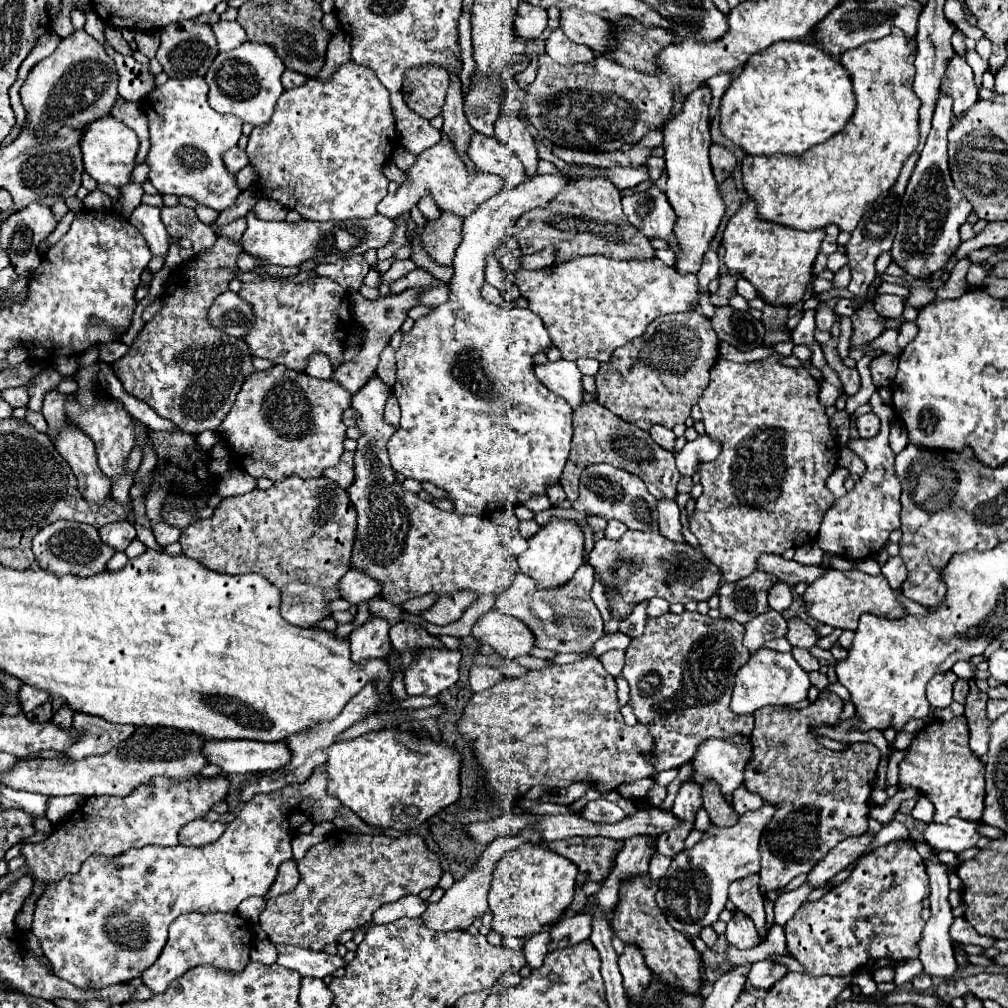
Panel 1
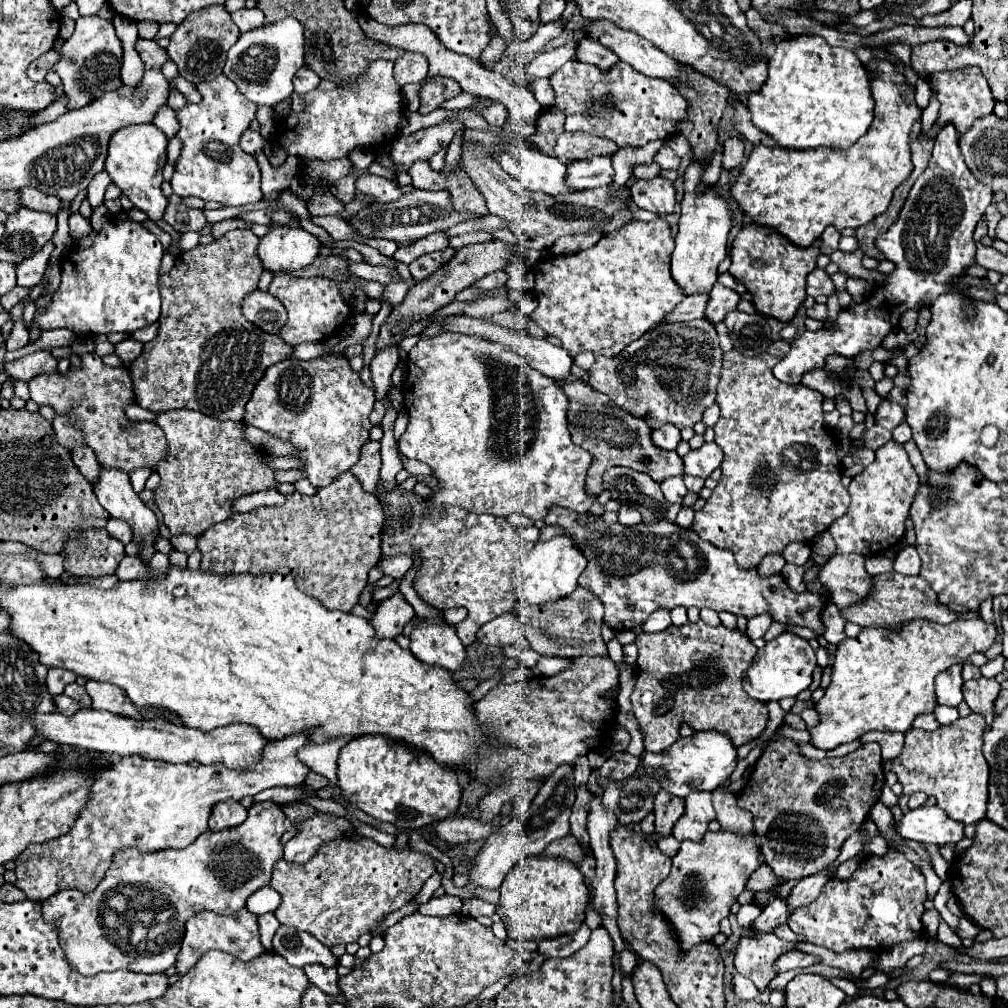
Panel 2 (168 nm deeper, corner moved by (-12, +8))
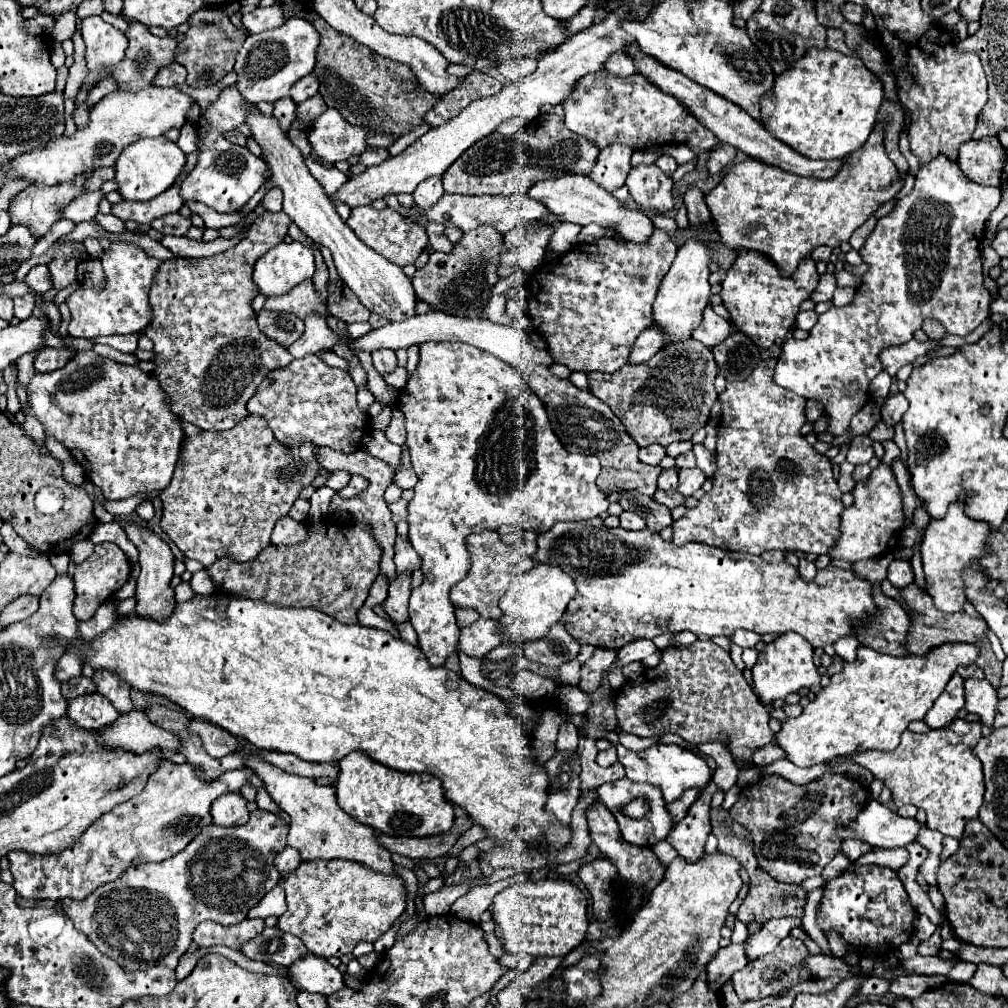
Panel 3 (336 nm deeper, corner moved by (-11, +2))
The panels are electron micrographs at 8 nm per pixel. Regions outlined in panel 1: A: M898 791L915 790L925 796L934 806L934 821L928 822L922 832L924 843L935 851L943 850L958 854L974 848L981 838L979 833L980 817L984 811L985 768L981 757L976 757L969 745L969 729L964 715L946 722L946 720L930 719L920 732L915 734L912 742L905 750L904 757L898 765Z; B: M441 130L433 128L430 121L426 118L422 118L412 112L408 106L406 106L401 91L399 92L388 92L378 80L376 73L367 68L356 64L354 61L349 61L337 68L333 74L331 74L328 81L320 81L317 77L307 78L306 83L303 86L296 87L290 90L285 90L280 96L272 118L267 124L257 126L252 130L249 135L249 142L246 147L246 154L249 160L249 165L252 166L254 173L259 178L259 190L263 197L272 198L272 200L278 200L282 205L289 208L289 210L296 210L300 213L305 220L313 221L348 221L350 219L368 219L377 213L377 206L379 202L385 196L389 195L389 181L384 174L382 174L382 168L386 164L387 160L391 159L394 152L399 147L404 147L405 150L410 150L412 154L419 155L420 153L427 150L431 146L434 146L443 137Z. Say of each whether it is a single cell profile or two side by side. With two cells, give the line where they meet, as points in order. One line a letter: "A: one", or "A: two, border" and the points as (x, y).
A: two, border (934, 821), (944, 822), (955, 816), (968, 821), (979, 822)
B: two, border (391, 93), (389, 101), (399, 146)

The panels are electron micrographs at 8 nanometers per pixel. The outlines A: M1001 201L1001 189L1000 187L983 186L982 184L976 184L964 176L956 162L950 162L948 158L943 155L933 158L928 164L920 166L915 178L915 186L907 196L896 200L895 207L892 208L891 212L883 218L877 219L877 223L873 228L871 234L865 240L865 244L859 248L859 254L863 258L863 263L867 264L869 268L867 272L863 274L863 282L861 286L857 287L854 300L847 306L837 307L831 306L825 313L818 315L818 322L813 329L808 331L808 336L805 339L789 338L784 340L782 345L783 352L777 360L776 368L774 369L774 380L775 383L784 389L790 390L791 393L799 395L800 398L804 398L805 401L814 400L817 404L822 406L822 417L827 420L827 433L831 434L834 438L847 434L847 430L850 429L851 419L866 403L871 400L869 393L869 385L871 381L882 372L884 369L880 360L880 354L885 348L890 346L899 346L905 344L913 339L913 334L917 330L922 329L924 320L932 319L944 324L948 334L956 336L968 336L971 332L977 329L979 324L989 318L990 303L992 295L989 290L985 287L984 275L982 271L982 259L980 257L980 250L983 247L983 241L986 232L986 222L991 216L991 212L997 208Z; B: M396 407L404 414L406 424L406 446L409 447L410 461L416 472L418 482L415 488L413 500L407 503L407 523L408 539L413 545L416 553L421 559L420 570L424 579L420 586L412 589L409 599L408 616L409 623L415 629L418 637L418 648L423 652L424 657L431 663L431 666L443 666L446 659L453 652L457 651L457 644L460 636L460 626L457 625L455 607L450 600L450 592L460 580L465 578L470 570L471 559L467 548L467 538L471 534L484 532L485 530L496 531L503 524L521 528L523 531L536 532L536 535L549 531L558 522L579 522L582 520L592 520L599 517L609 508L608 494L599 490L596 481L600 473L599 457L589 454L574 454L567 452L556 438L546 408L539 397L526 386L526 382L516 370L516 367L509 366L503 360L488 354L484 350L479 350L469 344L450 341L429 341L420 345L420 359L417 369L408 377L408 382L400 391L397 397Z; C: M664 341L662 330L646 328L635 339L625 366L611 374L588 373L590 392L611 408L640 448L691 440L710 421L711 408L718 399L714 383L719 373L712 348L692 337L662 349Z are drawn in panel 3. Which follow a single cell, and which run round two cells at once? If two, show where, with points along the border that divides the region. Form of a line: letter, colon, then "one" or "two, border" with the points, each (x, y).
A: one
B: one
C: two, border (661, 349), (645, 361), (637, 364), (626, 364)

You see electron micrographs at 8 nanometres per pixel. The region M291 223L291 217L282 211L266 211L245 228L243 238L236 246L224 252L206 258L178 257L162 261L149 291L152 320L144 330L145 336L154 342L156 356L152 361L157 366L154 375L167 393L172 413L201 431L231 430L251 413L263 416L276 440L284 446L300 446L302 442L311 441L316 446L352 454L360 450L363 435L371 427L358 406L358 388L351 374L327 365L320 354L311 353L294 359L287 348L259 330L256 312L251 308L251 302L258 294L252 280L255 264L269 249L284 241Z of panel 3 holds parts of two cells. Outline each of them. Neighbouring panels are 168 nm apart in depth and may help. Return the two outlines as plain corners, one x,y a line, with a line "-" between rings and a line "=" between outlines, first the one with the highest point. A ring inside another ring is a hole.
266,211
245,228
243,238
236,246
206,258
178,257
162,261
155,272
148,298
152,320
144,333
154,342
156,356
152,361
157,366
154,375
167,393
172,413
180,421
194,424
201,431
231,430
249,416
248,401
267,374
289,365
294,359
287,348
259,330
256,312
251,308
251,302
258,294
252,280
255,264
269,249
284,241
291,223
291,217
282,211
=
306,354
283,368
271,370
248,401
248,411
263,416
276,440
284,446
311,441
316,446
352,454
360,450
363,435
371,429
358,406
355,386
348,371
327,365
320,354

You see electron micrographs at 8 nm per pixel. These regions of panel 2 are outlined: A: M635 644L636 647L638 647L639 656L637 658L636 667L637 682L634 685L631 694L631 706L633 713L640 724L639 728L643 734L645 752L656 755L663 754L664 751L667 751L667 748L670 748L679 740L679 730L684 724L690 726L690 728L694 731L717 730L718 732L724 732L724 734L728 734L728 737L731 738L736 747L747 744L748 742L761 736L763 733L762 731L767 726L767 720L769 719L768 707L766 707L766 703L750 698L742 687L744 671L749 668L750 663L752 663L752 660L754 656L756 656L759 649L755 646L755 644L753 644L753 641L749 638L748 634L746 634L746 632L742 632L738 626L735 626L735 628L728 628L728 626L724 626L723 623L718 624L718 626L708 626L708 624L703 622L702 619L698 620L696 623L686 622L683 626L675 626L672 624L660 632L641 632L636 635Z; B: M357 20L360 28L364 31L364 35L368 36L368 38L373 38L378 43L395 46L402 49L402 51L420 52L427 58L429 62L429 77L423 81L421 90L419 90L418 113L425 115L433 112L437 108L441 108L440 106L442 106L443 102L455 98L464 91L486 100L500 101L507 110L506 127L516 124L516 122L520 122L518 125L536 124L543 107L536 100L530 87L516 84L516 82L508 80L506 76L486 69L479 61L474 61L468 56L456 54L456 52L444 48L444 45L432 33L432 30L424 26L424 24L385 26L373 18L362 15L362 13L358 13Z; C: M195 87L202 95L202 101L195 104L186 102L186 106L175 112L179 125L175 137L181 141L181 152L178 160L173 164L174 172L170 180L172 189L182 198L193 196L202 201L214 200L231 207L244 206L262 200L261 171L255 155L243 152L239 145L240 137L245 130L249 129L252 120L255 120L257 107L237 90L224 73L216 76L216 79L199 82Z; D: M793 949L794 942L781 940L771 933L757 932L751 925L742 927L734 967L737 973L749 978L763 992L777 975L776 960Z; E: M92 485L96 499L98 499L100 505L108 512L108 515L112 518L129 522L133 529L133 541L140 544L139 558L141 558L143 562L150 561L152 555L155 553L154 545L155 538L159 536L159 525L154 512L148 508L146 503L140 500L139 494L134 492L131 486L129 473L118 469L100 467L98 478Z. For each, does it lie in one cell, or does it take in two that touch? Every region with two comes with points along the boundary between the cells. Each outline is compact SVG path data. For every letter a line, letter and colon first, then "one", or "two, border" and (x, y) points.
A: one
B: two, border (429, 76), (436, 74), (446, 75), (452, 78), (462, 90)
C: one
D: one
E: one

